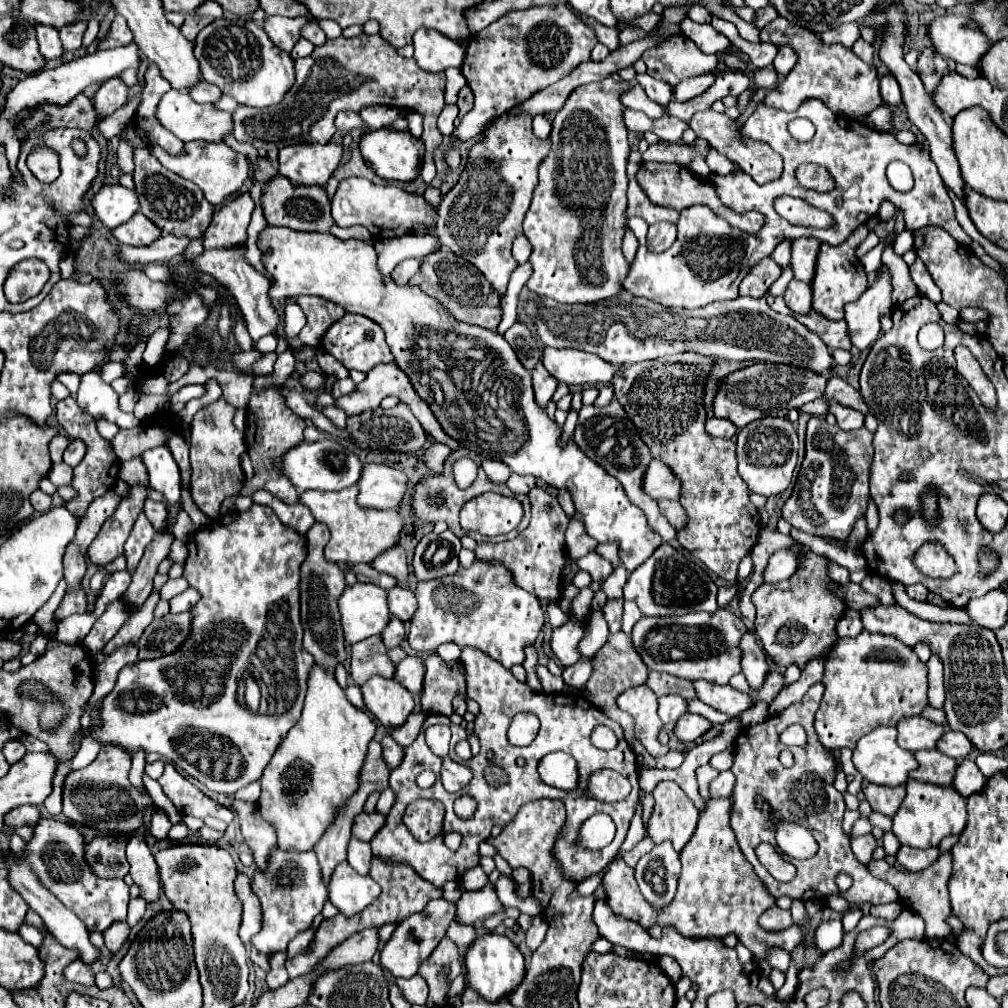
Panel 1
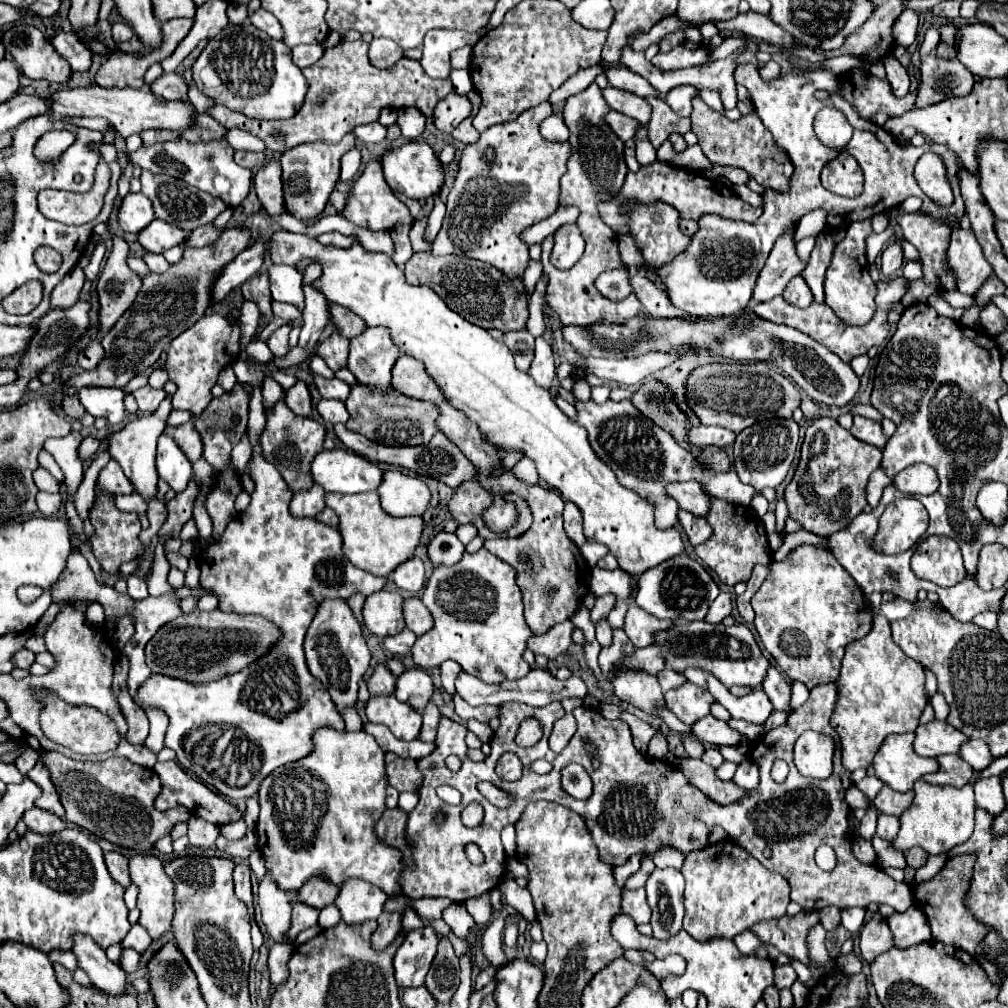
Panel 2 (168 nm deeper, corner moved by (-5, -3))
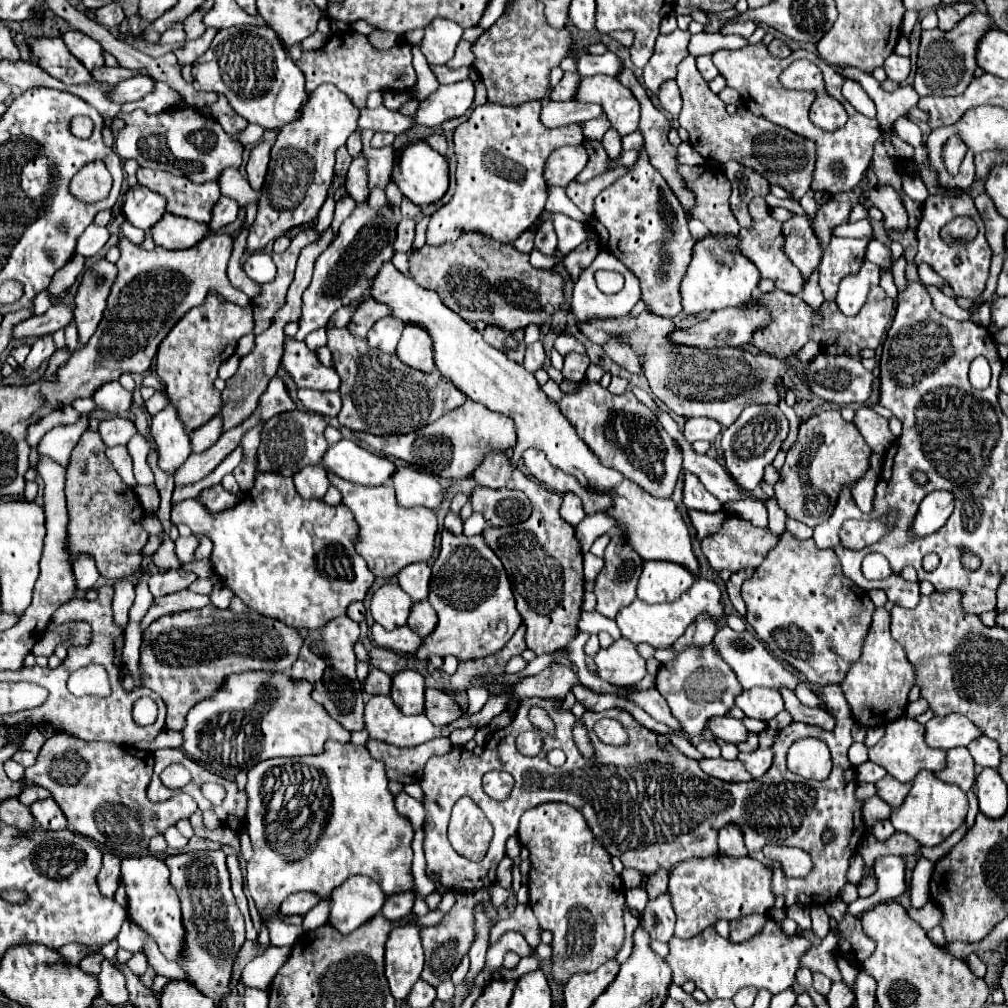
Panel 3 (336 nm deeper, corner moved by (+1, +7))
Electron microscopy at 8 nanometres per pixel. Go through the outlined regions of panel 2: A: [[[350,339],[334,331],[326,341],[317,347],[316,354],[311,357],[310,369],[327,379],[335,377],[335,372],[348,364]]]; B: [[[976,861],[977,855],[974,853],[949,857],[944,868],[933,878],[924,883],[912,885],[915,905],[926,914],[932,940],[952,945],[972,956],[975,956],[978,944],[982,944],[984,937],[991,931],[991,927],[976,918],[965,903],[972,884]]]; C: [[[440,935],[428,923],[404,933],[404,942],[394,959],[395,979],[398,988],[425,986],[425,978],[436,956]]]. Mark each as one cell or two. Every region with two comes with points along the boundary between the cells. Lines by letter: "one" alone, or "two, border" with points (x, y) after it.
A: two, border (316, 351), (324, 362), (334, 372)
B: one
C: one

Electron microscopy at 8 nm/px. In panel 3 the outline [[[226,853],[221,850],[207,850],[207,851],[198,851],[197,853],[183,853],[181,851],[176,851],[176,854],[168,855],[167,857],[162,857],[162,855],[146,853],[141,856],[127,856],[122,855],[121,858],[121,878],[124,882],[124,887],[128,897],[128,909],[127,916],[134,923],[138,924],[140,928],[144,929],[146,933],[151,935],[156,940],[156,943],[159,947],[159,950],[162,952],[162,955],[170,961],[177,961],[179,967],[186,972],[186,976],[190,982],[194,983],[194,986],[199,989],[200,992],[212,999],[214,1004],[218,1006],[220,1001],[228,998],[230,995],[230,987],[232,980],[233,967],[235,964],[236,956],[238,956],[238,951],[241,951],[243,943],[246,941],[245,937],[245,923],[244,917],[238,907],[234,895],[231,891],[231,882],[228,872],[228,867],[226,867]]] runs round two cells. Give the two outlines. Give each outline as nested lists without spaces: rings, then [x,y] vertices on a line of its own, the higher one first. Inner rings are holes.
[[[221,850],[197,853],[176,851],[176,854],[163,857],[170,871],[169,881],[181,905],[184,939],[179,967],[216,1006],[230,995],[235,959],[246,941],[244,917],[231,891],[226,859],[226,853]]]
[[[146,853],[141,856],[122,855],[121,878],[128,897],[127,916],[156,940],[162,955],[179,961],[184,939],[181,905],[178,894],[169,881],[170,871],[162,855]]]

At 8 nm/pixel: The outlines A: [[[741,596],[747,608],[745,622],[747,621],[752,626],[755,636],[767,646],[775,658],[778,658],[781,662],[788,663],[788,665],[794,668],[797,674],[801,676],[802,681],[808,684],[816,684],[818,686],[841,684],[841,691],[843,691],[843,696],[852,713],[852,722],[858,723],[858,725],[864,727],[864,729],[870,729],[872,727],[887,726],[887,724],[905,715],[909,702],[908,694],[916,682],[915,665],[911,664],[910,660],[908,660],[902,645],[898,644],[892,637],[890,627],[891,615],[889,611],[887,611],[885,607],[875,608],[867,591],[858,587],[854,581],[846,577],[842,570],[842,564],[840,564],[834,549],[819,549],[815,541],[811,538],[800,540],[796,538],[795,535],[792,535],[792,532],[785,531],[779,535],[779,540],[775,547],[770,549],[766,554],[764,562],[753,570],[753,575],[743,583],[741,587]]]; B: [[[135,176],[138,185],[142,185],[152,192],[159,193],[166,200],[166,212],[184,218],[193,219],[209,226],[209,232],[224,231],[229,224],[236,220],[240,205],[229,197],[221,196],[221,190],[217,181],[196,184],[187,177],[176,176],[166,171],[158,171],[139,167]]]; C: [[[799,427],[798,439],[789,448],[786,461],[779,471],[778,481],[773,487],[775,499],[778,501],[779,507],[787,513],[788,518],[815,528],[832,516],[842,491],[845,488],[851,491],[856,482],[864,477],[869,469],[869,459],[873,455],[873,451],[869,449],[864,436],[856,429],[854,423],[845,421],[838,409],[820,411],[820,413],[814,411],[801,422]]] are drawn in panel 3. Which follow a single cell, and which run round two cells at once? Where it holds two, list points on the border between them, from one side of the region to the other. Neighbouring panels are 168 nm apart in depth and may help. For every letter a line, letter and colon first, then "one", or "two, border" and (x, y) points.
A: two, border (875, 608), (868, 631), (862, 641), (860, 656), (849, 666), (841, 683)
B: two, border (220, 195), (211, 208), (207, 223)
C: one

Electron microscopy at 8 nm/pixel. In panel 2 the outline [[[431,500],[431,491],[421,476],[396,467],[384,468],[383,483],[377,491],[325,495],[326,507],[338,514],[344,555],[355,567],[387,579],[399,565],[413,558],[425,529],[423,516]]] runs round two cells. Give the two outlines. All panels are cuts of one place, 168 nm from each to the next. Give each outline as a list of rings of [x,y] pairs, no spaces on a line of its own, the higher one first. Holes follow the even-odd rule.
[[[396,467],[384,468],[383,483],[377,489],[384,511],[393,517],[424,516],[432,500],[432,494],[421,476]]]
[[[377,491],[354,494],[327,492],[325,502],[326,507],[338,514],[343,553],[355,567],[378,578],[390,579],[399,565],[413,558],[425,529],[423,516],[393,517],[384,511]]]

